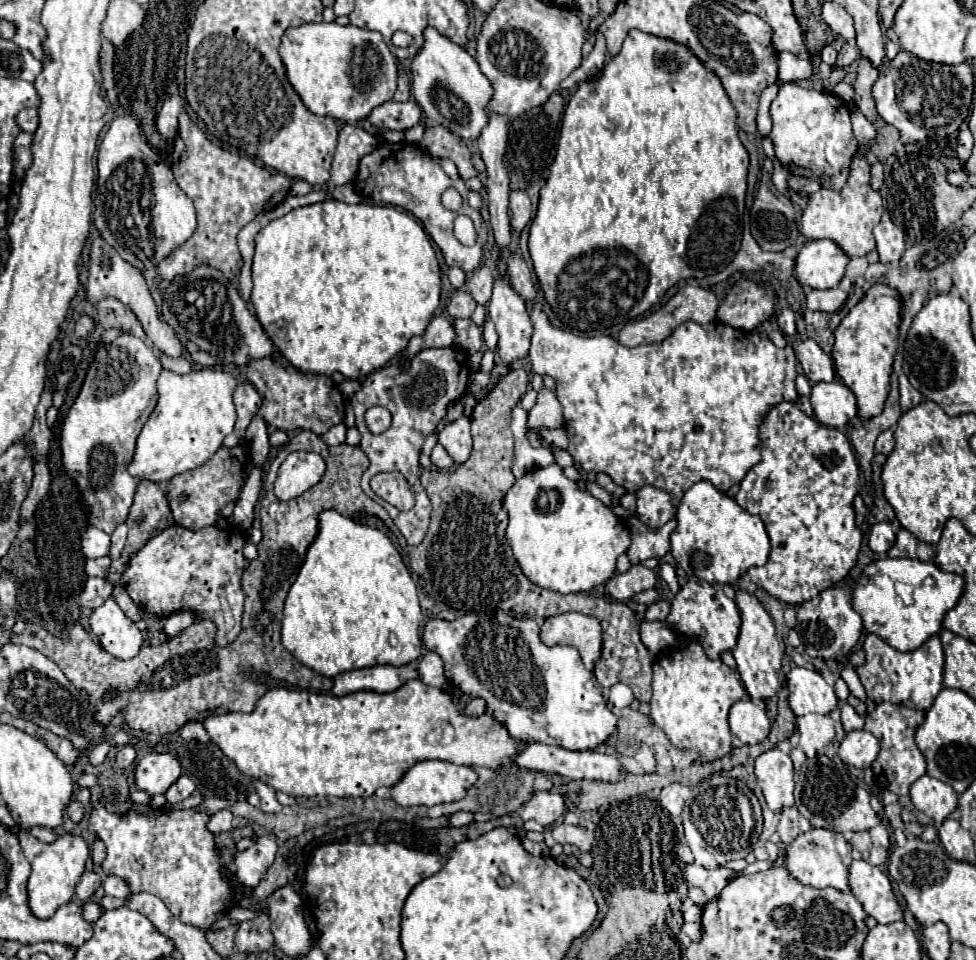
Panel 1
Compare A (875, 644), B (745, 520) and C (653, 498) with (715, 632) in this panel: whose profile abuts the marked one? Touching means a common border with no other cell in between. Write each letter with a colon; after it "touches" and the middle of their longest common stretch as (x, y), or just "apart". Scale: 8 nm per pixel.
A: apart
B: touches (705, 581)
C: apart

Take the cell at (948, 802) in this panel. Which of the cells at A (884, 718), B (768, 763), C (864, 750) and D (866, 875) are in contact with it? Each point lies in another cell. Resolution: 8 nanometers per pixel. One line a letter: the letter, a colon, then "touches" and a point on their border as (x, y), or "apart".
A: touches (913, 782)
B: apart
C: apart
D: apart

